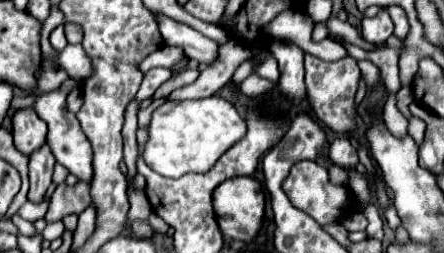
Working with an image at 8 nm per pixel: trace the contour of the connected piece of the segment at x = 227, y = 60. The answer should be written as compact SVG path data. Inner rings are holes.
M230 39L219 49L219 56L213 64L207 64L199 78L187 86L173 90L167 96L167 102L175 100L199 99L214 95L232 78L241 62L253 56L249 48L242 46L237 40Z

